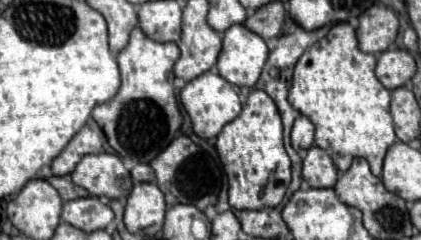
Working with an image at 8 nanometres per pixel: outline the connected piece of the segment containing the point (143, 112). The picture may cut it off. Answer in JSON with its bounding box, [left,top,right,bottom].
[93,28,181,162]

